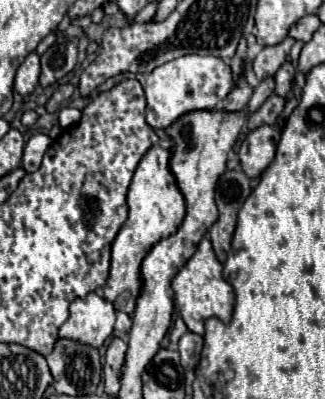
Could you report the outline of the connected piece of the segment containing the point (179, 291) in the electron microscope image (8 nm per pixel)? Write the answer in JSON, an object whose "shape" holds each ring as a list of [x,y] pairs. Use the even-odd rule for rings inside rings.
{"shape":[[[205,235],[201,243],[197,245],[195,255],[183,265],[183,269],[175,275],[173,279],[173,293],[175,293],[175,307],[181,313],[185,325],[189,331],[203,335],[203,323],[209,317],[219,317],[223,323],[231,321],[233,313],[233,303],[235,303],[235,293],[233,287],[223,279],[221,275],[221,263],[217,261],[211,241]]]}

